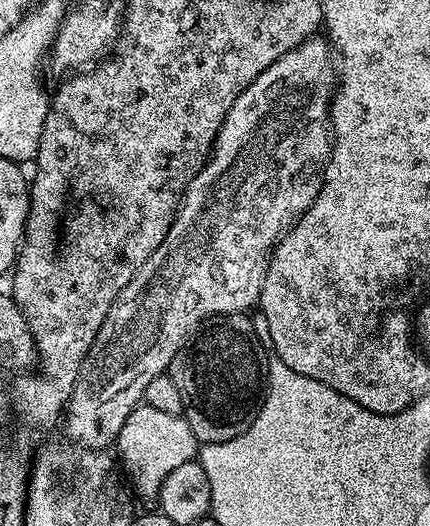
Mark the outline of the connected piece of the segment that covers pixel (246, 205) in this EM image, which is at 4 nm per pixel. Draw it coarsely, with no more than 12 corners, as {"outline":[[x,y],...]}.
{"outline":[[326,36],[225,115],[65,410],[114,446],[208,319],[258,306],[331,156]]}

